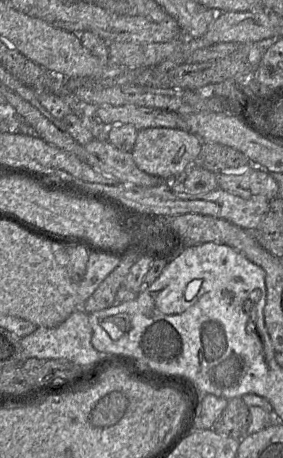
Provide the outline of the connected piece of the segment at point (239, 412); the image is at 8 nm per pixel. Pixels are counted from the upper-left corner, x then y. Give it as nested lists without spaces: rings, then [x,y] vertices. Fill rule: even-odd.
[[[242,397],[228,400],[226,408],[214,423],[212,429],[234,439],[243,439],[250,424],[249,406]]]

